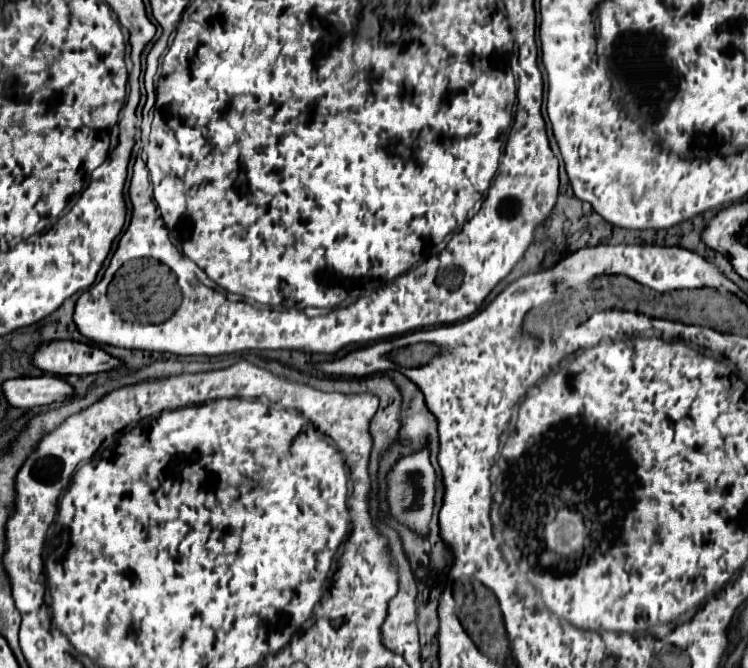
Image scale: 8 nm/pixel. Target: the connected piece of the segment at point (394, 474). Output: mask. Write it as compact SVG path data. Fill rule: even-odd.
M424 446L418 452L396 460L396 464L390 468L386 476L386 484L388 484L386 500L390 516L398 524L404 524L412 532L416 532L420 538L428 536L428 526L434 512L434 492L436 492L436 472L430 464L430 450Z

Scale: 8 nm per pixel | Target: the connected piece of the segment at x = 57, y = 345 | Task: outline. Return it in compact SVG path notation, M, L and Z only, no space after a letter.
M48 342L38 348L34 354L34 364L56 376L82 376L82 374L98 374L110 372L122 366L122 362L98 346L90 346L84 342Z

